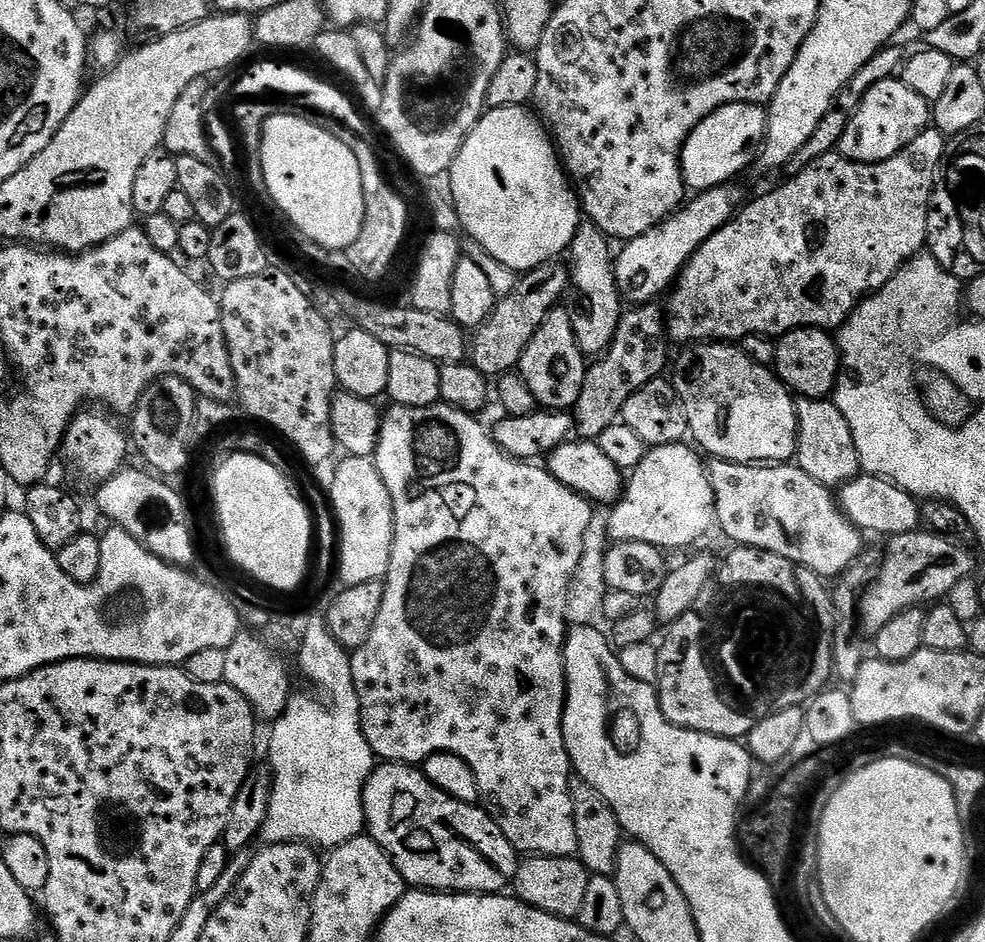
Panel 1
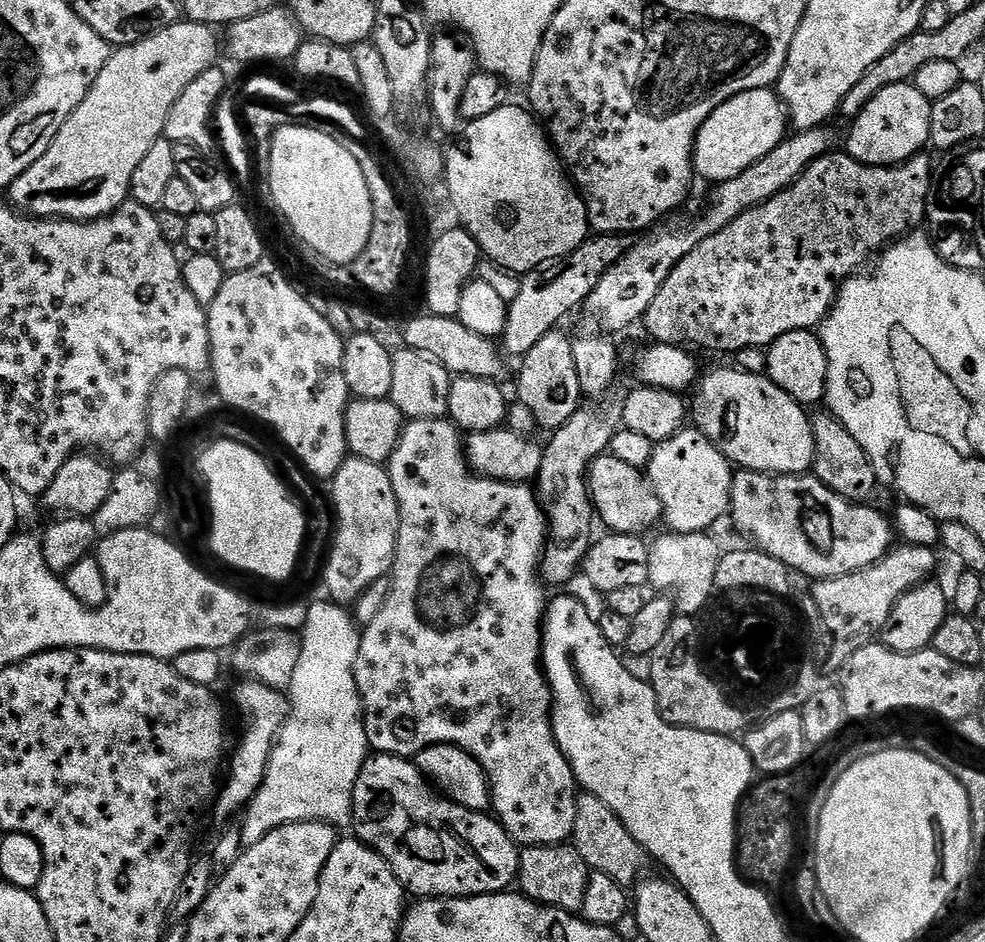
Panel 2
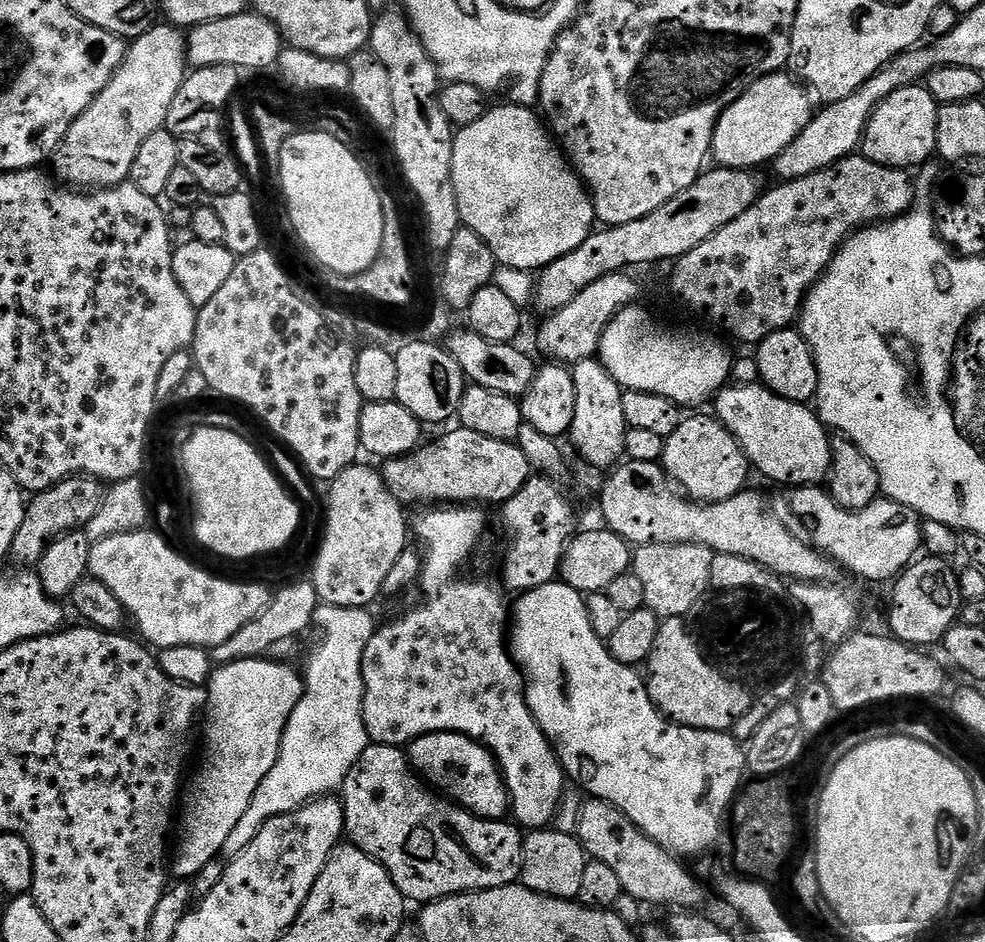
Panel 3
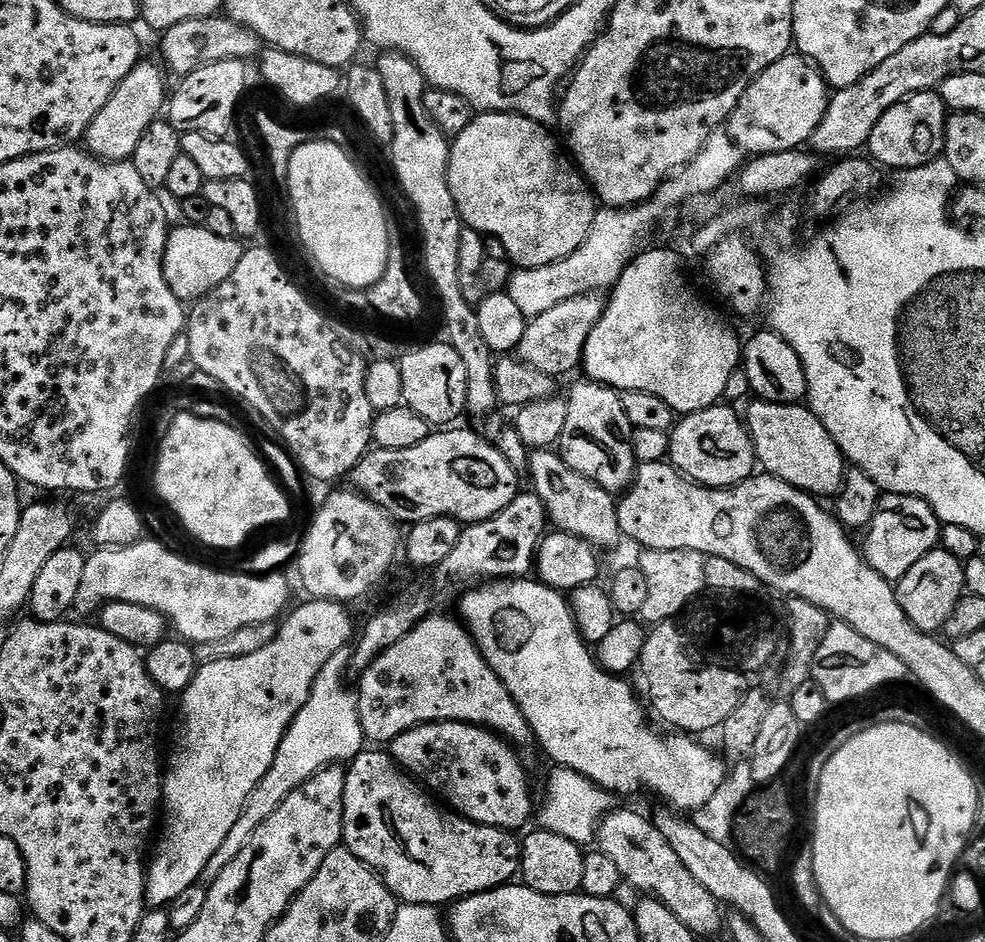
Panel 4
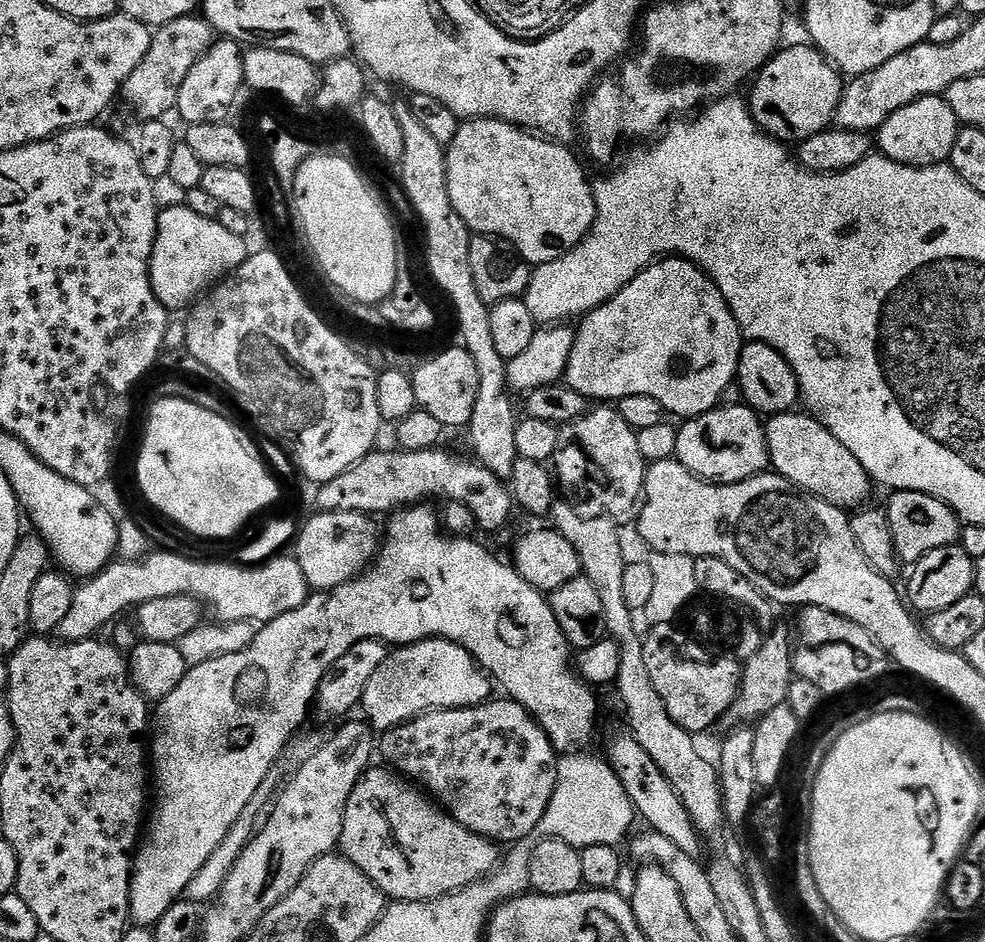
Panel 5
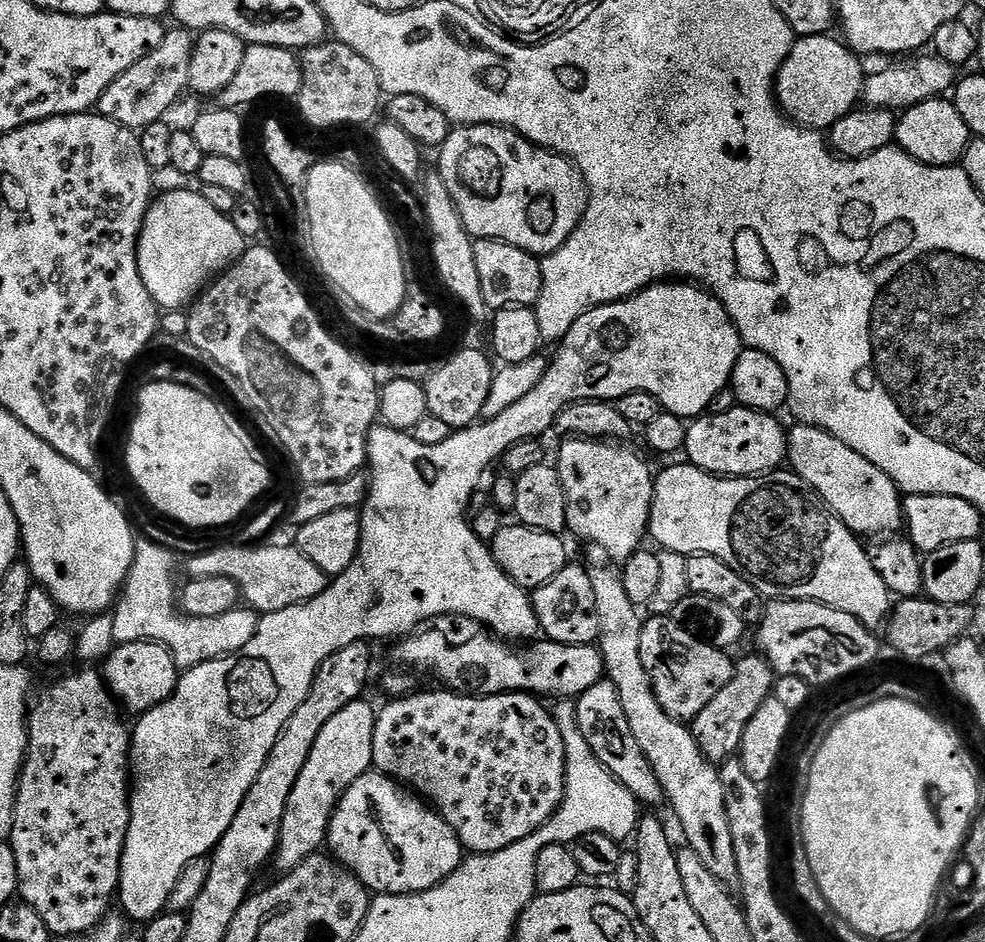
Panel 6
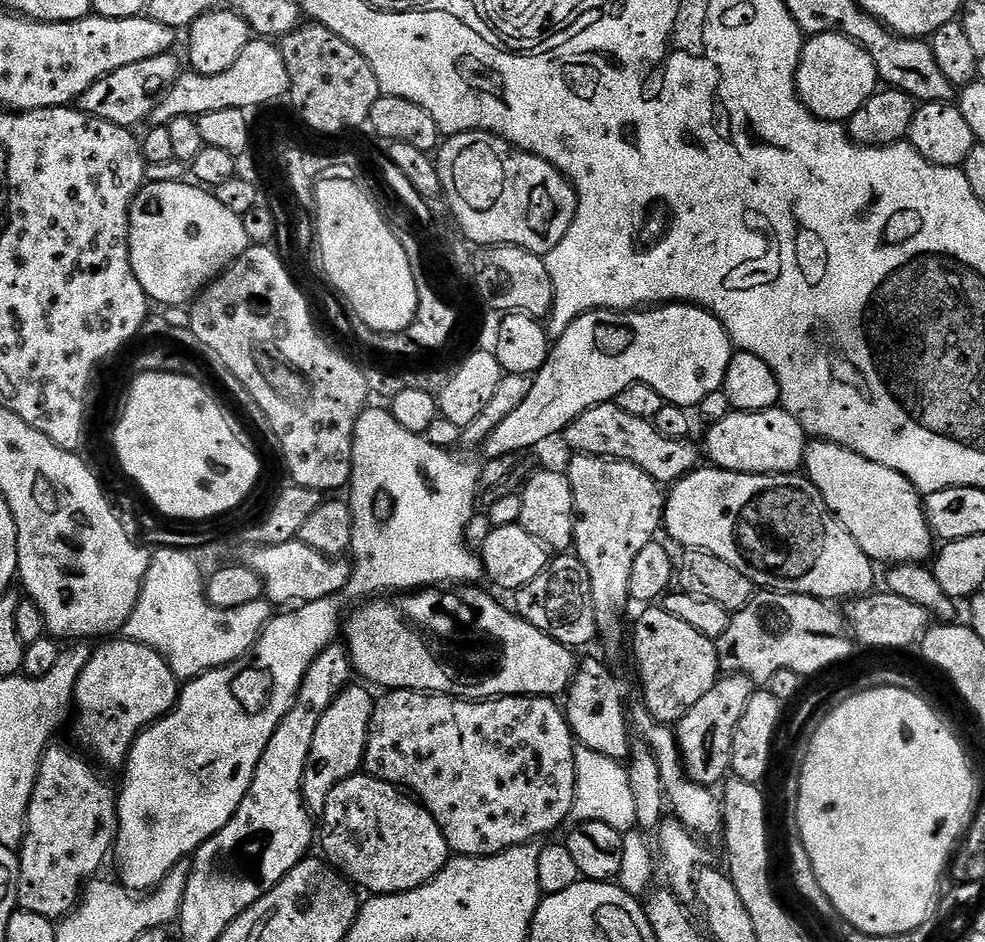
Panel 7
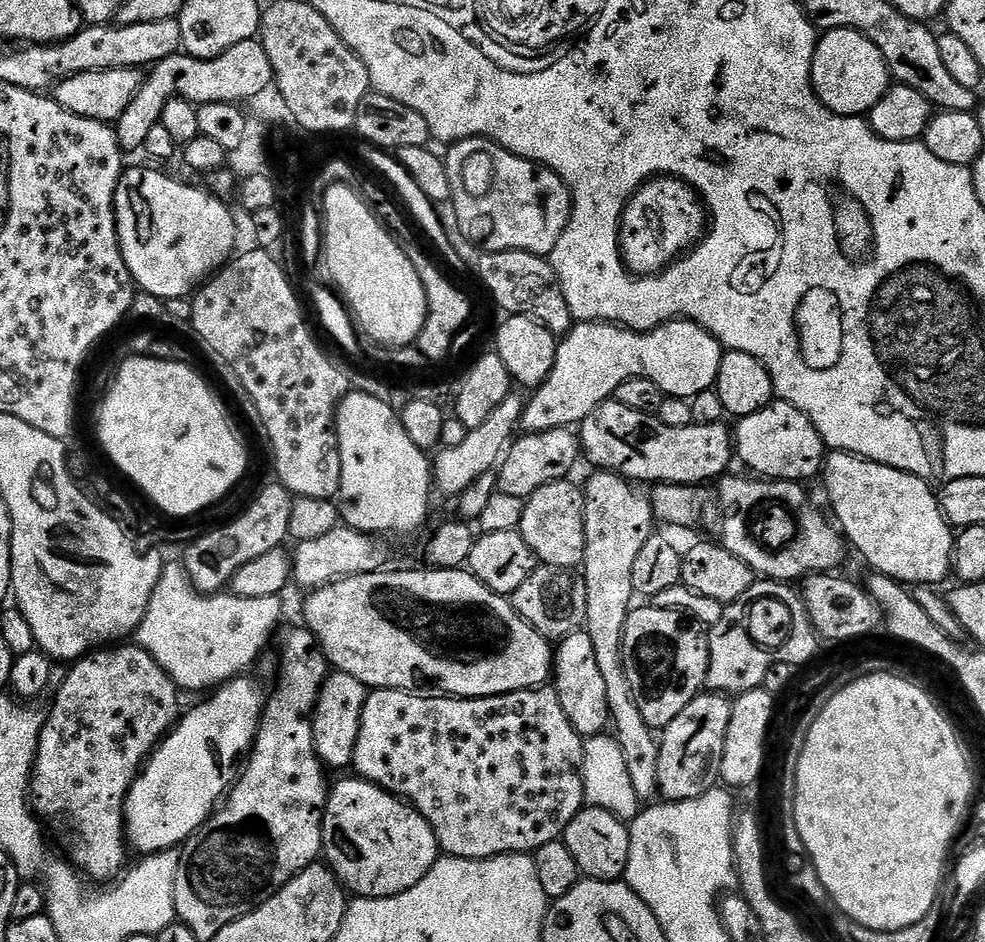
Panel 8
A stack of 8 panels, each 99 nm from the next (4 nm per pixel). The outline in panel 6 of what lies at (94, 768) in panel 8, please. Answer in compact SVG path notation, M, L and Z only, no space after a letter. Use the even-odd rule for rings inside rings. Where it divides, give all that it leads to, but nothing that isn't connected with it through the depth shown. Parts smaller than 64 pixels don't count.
M151 640L117 644L108 659L103 661L102 675L117 701L135 714L149 712L154 710L154 706L166 702L166 698L174 694L176 683L181 678L170 650Z

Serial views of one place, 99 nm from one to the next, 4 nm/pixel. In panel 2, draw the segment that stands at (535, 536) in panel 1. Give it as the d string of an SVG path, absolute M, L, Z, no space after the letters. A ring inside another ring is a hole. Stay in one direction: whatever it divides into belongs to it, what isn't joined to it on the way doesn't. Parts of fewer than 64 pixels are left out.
M447 418L408 420L386 467L400 507L396 556L392 560L390 573L390 598L386 598L386 606L382 606L382 611L374 617L374 622L370 622L363 629L354 666L354 678L358 682L358 694L364 707L364 729L368 747L376 754L385 752L391 756L415 758L422 749L435 744L458 746L470 753L482 766L492 791L491 811L517 845L533 848L571 841L578 785L570 762L564 757L554 738L552 690L548 687L548 678L542 667L542 625L546 611L546 585L540 578L540 555L544 552L548 538L548 517L544 515L538 493L528 482L511 484L506 480L491 480L489 476L473 472L466 455L465 437L461 429Z

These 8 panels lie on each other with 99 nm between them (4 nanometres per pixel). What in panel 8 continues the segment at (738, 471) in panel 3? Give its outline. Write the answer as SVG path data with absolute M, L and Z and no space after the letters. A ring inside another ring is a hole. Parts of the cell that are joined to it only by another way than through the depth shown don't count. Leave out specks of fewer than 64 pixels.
M779 398L773 399L762 410L758 410L749 416L739 417L734 424L734 452L748 468L753 468L755 475L760 478L769 480L795 480L797 482L809 482L821 475L826 463L826 445L824 439L818 434L818 430L814 426L814 422L810 422L810 418L806 418L806 414L802 414L802 410L798 410L798 406L794 406L790 402Z

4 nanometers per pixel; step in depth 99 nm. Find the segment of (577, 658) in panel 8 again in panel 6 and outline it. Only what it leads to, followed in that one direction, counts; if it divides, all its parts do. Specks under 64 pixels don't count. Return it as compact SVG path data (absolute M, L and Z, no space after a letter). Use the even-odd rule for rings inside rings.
M605 678L590 686L590 690L586 690L576 700L576 709L578 710L576 721L582 730L582 738L590 742L590 750L605 770L634 796L640 806L663 805L665 799L662 786L646 754L642 754L642 746L638 746L634 733L630 731L630 722L626 722L622 702L618 702L618 692L614 690L609 680Z

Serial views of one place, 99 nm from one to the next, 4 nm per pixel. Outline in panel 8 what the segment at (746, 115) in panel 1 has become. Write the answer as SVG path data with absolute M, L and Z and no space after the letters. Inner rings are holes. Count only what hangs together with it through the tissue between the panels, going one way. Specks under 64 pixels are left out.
M830 28L817 39L812 63L812 89L834 114L864 116L885 96L890 87L882 50L853 28Z

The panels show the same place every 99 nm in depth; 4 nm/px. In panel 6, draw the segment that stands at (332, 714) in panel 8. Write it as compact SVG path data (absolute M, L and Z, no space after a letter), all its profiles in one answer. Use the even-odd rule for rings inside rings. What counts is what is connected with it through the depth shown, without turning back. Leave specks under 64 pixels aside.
M364 698L351 700L326 722L326 726L322 726L322 730L318 730L314 750L310 750L310 758L306 758L306 766L302 766L302 774L298 774L294 790L290 790L290 798L286 798L274 857L277 873L294 870L303 860L317 855L325 847L330 818L342 794L372 768L377 709L371 708L366 701Z

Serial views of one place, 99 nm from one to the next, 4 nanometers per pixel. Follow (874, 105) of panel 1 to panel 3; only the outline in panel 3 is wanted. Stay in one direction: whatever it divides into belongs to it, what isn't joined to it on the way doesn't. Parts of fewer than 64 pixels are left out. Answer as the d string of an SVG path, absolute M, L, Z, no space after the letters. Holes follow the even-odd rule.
M915 83L909 88L894 90L894 94L877 104L864 128L862 155L876 164L881 164L883 168L919 169L937 155L939 113L940 105L930 95L927 87Z

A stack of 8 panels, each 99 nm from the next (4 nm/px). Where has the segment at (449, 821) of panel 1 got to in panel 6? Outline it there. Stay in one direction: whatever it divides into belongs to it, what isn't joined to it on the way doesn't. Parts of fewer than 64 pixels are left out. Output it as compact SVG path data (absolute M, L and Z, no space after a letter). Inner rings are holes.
M375 770L362 774L362 778L358 778L358 782L354 782L350 790L346 790L346 794L342 794L330 818L326 848L339 863L364 883L369 893L382 896L405 896L437 888L443 880L450 878L450 874L454 874L454 870L466 856L466 849L458 834L450 830L450 826L435 808L392 777L383 776Z

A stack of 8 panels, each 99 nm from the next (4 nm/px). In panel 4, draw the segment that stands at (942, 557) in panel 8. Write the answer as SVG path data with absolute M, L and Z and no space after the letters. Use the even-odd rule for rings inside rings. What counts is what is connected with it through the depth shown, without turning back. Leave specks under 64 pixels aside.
M753 399L747 405L746 427L752 436L759 467L769 476L777 476L817 498L835 497L844 482L846 461L812 409L799 404L771 404Z

